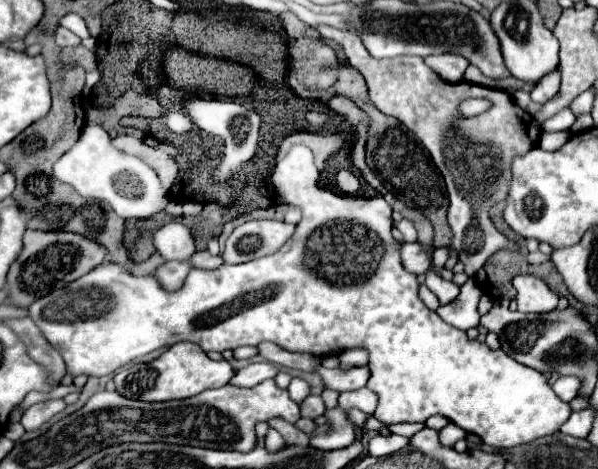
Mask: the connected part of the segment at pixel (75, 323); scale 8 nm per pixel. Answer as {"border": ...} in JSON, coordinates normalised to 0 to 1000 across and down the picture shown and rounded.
{"border":[[[493,311],[483,328],[477,328],[477,337],[470,345],[463,345],[453,388],[460,397],[460,409],[470,426],[477,426],[480,435],[493,435],[503,443],[503,473],[497,478],[493,499],[483,507],[480,520],[473,520],[460,542],[443,546],[443,550],[430,550],[423,559],[410,559],[410,563],[370,563],[363,576],[333,576],[323,571],[309,597],[309,606],[296,618],[296,623],[276,623],[269,614],[269,606],[263,606],[259,588],[226,588],[219,584],[206,563],[192,563],[192,559],[172,559],[169,567],[156,571],[149,584],[129,593],[122,606],[112,606],[109,614],[99,614],[95,623],[82,623],[82,631],[72,631],[69,640],[59,640],[48,652],[48,674],[59,682],[59,691],[72,704],[75,721],[105,755],[105,768],[112,776],[112,789],[119,793],[119,802],[132,802],[132,797],[145,797],[145,802],[179,802],[186,793],[192,793],[196,785],[216,776],[219,768],[242,759],[256,746],[266,742],[283,742],[296,729],[306,725],[319,725],[323,733],[333,733],[343,751],[373,751],[373,746],[393,746],[400,738],[430,738],[433,729],[460,729],[477,746],[487,751],[517,751],[527,755],[533,763],[540,759],[554,759],[564,751],[574,751],[577,742],[610,742],[617,751],[617,793],[620,806],[614,814],[614,823],[630,836],[634,844],[634,866],[627,874],[627,891],[644,900],[644,904],[664,904],[664,900],[711,900],[717,887],[724,883],[737,883],[747,896],[761,900],[768,913],[798,925],[808,934],[811,947],[828,951],[828,955],[858,955],[868,947],[878,947],[885,938],[898,938],[911,925],[925,925],[935,917],[935,908],[952,891],[955,883],[955,866],[952,857],[941,857],[915,819],[915,810],[908,806],[905,793],[868,776],[865,768],[858,768],[855,759],[848,759],[841,746],[821,746],[811,729],[798,729],[798,725],[784,725],[781,712],[774,704],[764,704],[751,691],[744,691],[731,665],[717,661],[704,635],[701,635],[701,601],[697,588],[681,580],[674,571],[671,559],[671,520],[654,503],[654,439],[640,426],[640,422],[624,422],[624,426],[584,426],[574,418],[564,418],[557,409],[537,405],[530,397],[533,388],[533,358],[523,345],[523,324],[513,311]]]}

